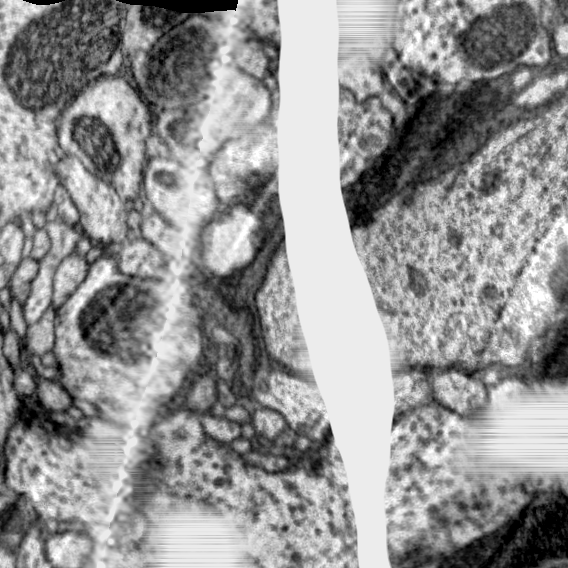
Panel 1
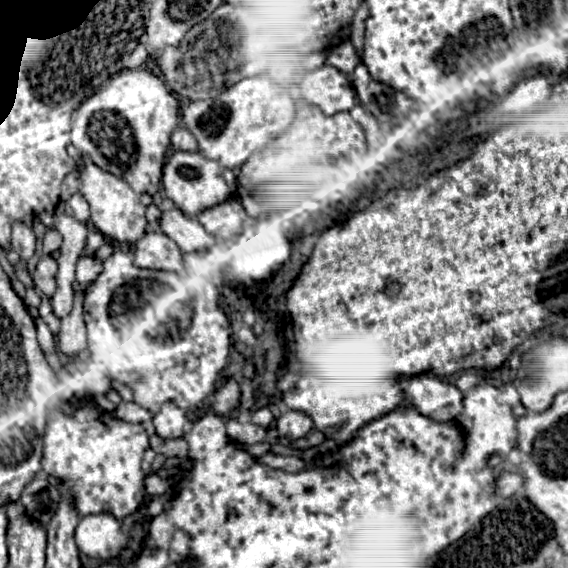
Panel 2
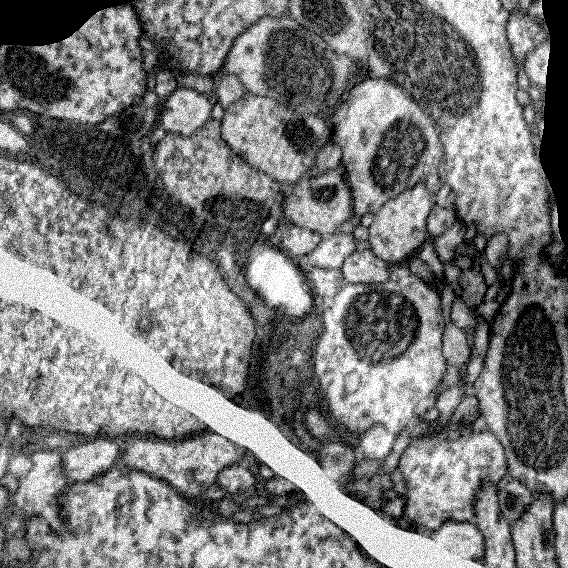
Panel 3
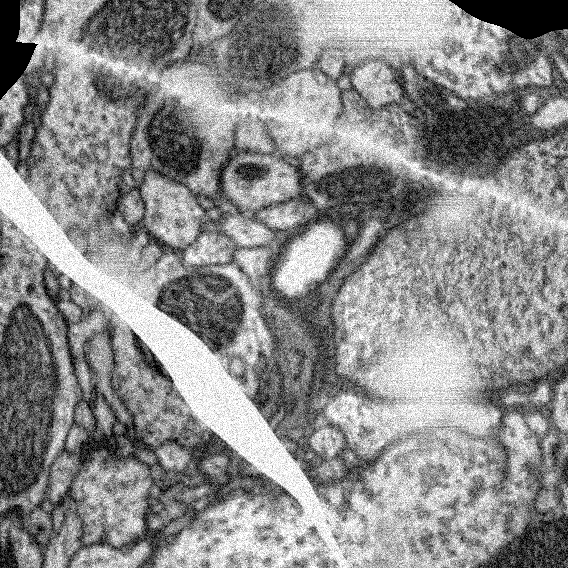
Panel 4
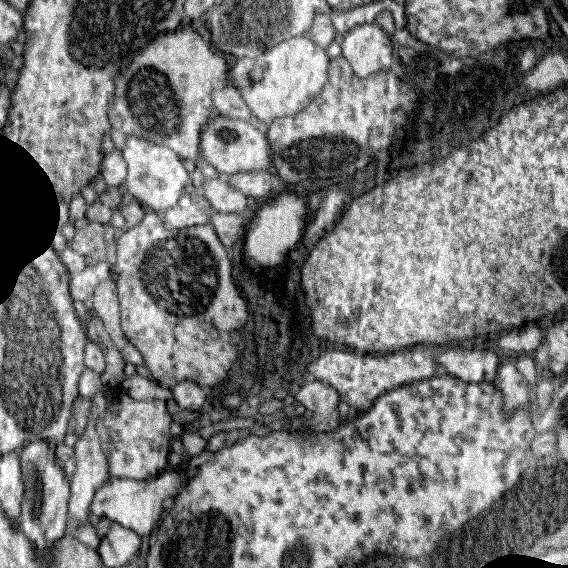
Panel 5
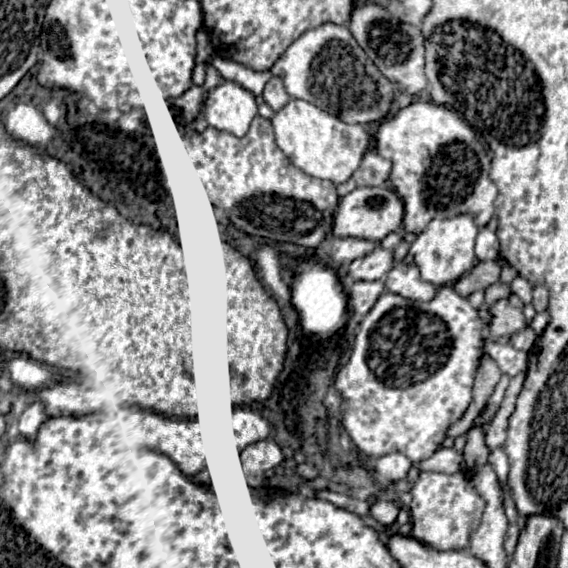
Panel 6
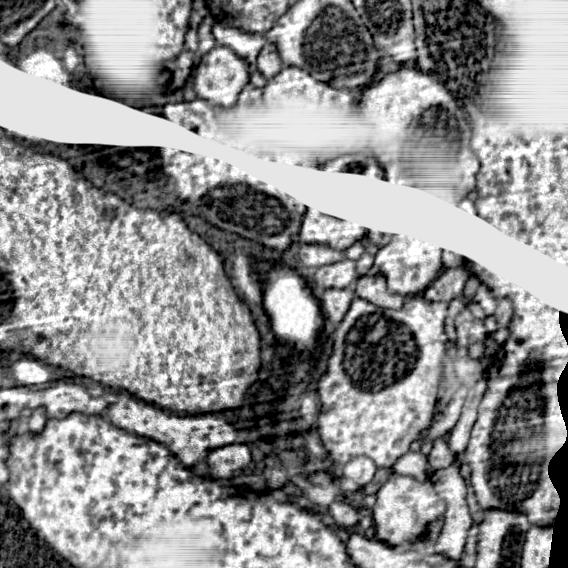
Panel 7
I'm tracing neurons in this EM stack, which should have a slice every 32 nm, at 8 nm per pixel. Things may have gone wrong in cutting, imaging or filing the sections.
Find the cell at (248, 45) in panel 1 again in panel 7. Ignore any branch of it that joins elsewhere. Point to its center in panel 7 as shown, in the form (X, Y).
(268, 62)

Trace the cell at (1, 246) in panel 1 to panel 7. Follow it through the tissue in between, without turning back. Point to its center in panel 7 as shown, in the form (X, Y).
(503, 311)

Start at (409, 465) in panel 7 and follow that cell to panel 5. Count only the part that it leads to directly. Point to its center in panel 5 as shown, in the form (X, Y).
(137, 386)

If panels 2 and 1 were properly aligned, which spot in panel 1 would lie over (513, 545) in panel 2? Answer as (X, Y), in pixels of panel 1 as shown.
(554, 536)

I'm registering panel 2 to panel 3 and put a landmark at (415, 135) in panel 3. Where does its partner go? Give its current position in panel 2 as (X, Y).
(97, 122)

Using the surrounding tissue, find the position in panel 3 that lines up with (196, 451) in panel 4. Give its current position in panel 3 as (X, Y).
(354, 440)

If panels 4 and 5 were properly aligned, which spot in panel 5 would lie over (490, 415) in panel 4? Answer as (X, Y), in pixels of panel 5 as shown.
(482, 363)

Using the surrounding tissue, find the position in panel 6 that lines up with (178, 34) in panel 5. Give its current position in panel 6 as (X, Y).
(431, 107)

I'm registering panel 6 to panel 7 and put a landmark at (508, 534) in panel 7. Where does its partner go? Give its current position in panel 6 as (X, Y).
(545, 535)

